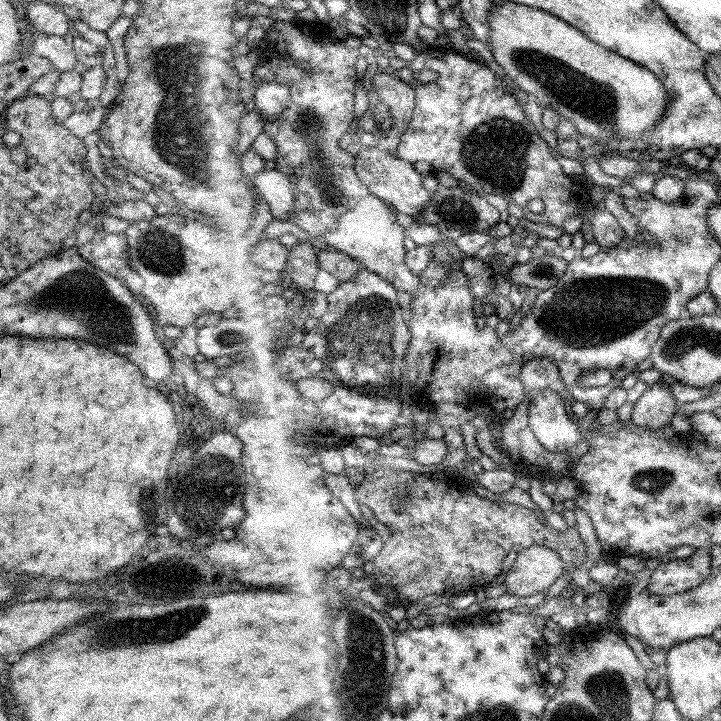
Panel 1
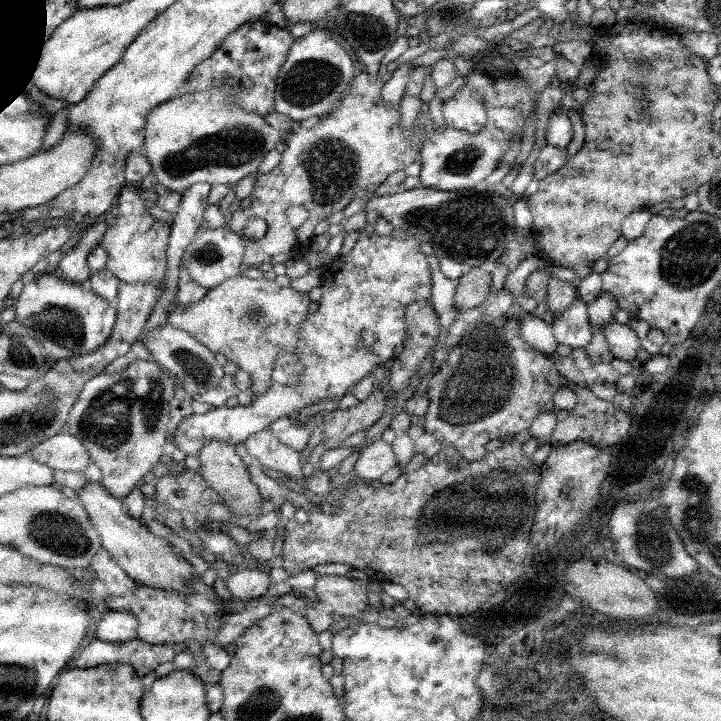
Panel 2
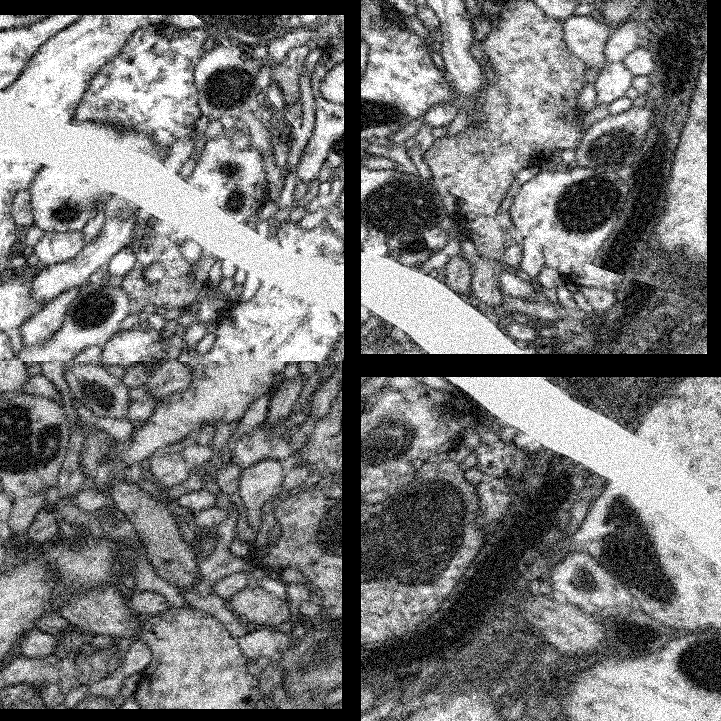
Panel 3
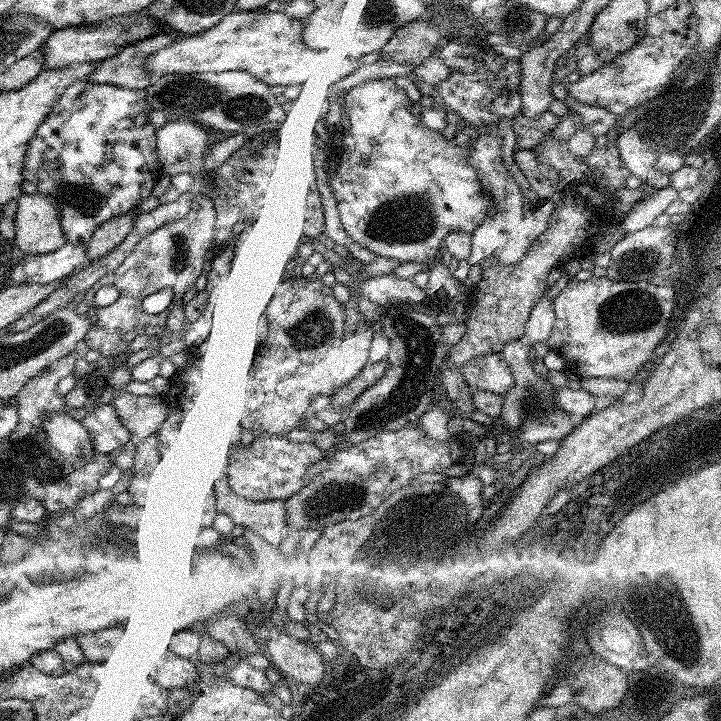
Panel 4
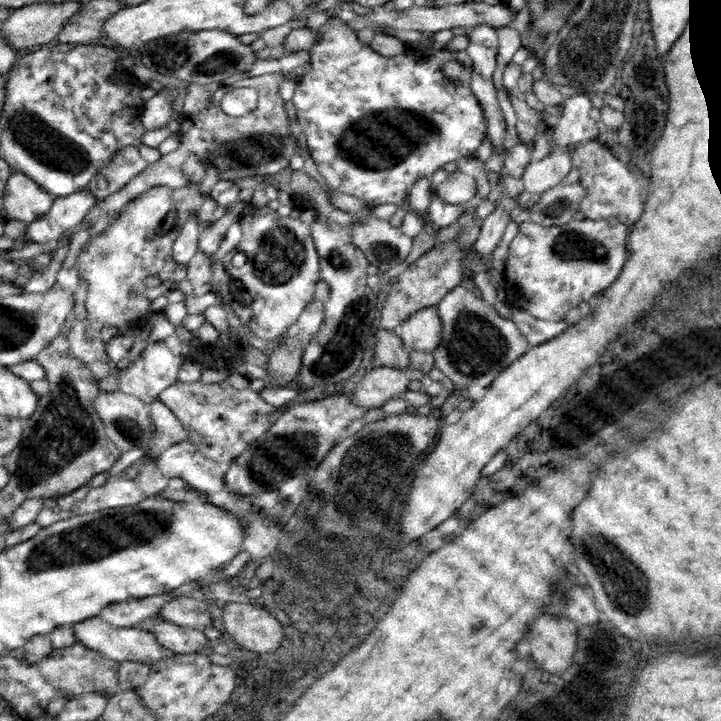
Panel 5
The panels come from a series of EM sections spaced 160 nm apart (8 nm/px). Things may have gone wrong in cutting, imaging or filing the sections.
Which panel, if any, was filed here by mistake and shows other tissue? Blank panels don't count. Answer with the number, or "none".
none

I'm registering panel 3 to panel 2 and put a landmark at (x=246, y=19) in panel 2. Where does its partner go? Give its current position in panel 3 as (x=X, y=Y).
(x=159, y=24)

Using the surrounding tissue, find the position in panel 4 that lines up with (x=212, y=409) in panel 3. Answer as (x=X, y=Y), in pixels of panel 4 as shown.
(x=241, y=446)

